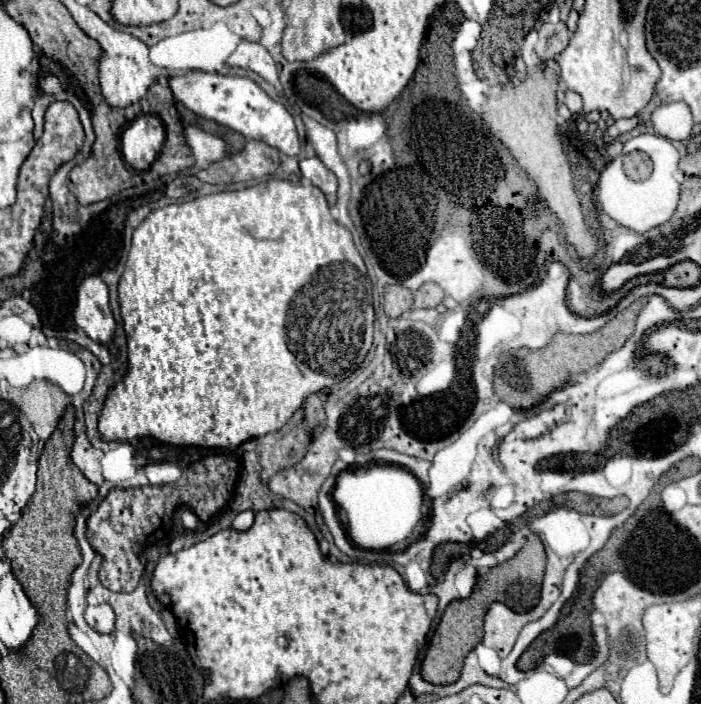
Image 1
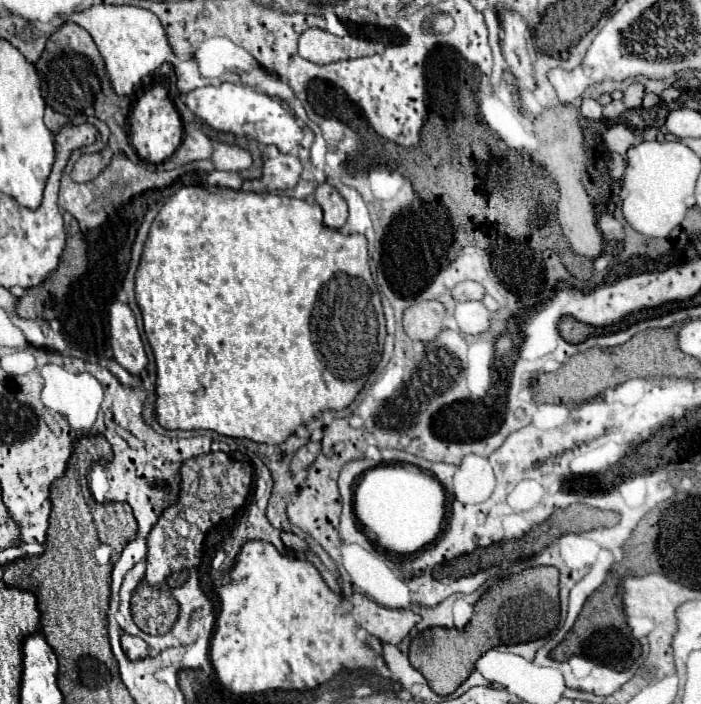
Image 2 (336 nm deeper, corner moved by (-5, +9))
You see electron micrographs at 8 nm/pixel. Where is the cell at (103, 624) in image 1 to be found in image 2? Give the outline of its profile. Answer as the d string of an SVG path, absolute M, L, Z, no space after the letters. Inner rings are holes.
M126 633L122 635L122 649L134 661L150 655L150 647L140 637L132 637L132 635L126 635Z

